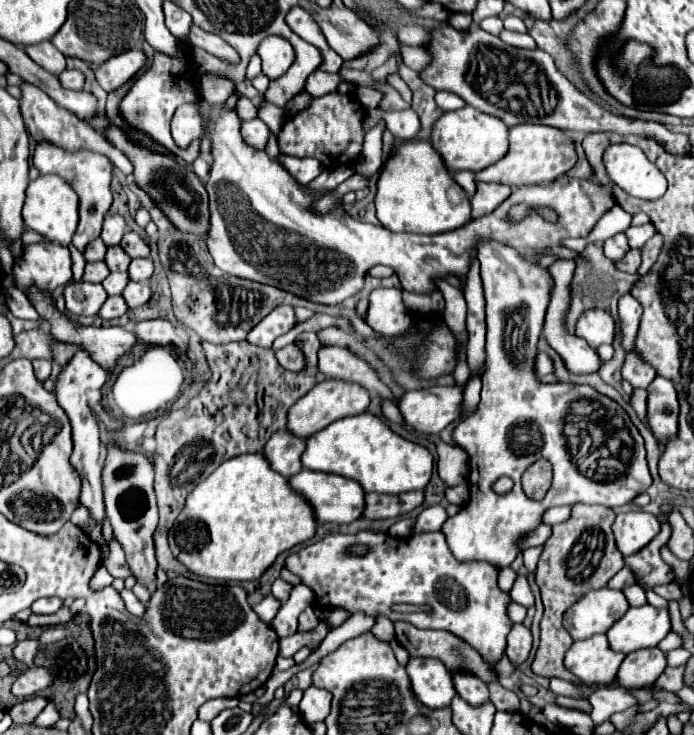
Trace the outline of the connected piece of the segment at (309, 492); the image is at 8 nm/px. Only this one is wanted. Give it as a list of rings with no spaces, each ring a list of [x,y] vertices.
[[[301,469],[297,475],[291,475],[287,479],[289,487],[299,493],[313,509],[313,515],[319,523],[353,523],[355,519],[361,517],[363,511],[363,489],[359,489],[359,483],[347,481],[345,477],[339,475],[329,475],[329,473],[317,473],[317,471],[307,471]]]

